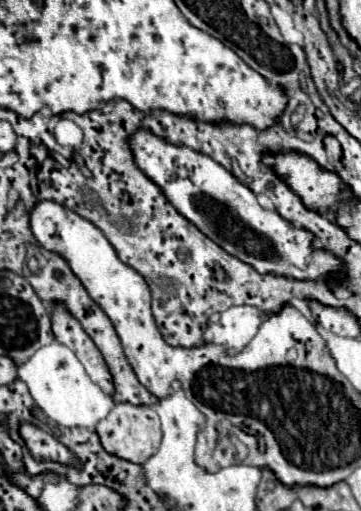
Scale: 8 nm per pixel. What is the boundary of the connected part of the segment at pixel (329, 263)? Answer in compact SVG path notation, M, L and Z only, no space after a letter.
M139 130L131 136L131 150L137 166L163 188L165 196L187 220L257 272L273 272L297 280L325 280L329 272L339 272L339 258L325 250L313 250L311 232L295 228L275 210L261 208L257 196L207 154L169 144L155 138L149 130Z

